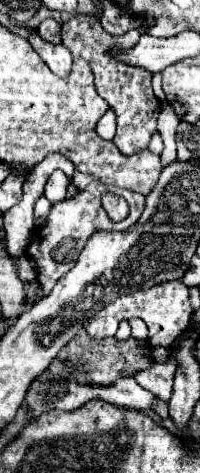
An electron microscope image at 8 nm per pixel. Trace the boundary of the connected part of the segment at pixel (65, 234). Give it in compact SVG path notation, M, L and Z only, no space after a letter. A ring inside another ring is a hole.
M91 182L85 190L77 192L73 198L67 198L67 200L53 204L45 226L33 234L33 240L27 248L27 256L31 260L35 260L35 264L37 264L37 280L39 280L39 288L41 288L43 296L47 296L53 290L53 286L57 284L57 280L73 268L73 264L77 262L77 256L81 254L81 248L85 246L85 242L89 240L89 236L97 228L127 230L129 226L135 224L137 218L141 218L143 208L145 208L145 196L141 196L133 190L125 190L125 188L117 188L117 186L105 186L101 182ZM109 190L123 196L129 202L129 216L121 222L113 222L101 206L101 194L105 194Z

